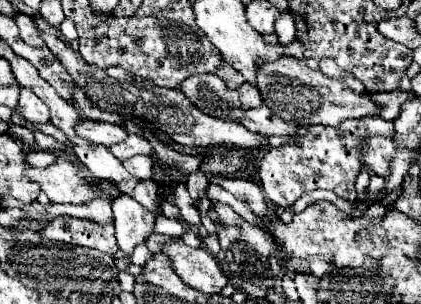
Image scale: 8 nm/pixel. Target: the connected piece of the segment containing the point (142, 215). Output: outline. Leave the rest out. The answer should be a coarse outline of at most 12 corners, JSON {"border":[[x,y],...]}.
{"border":[[123,194],[113,200],[117,246],[131,258],[153,234],[155,212]]}

